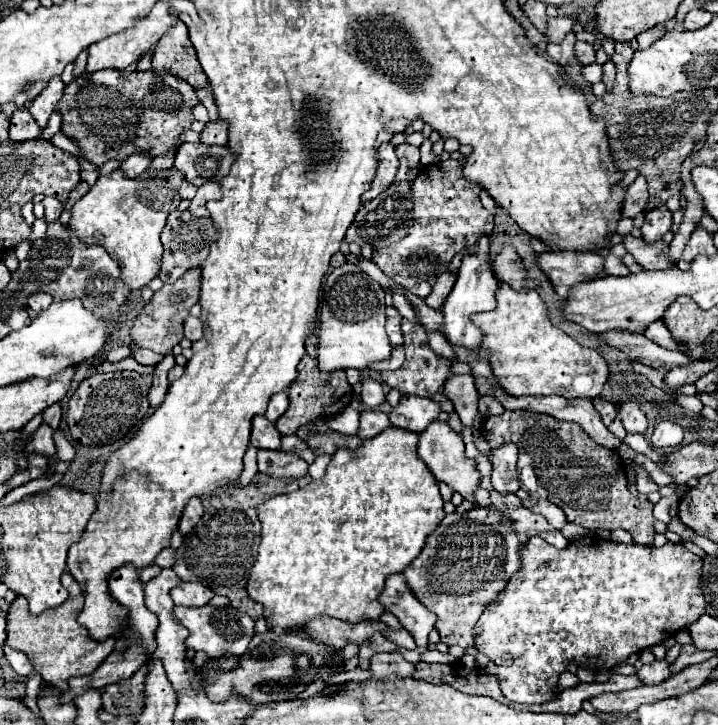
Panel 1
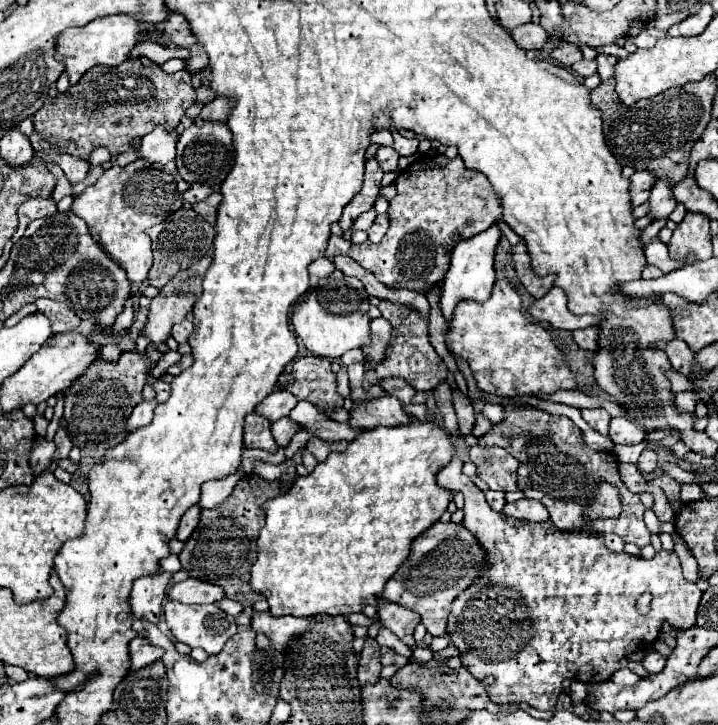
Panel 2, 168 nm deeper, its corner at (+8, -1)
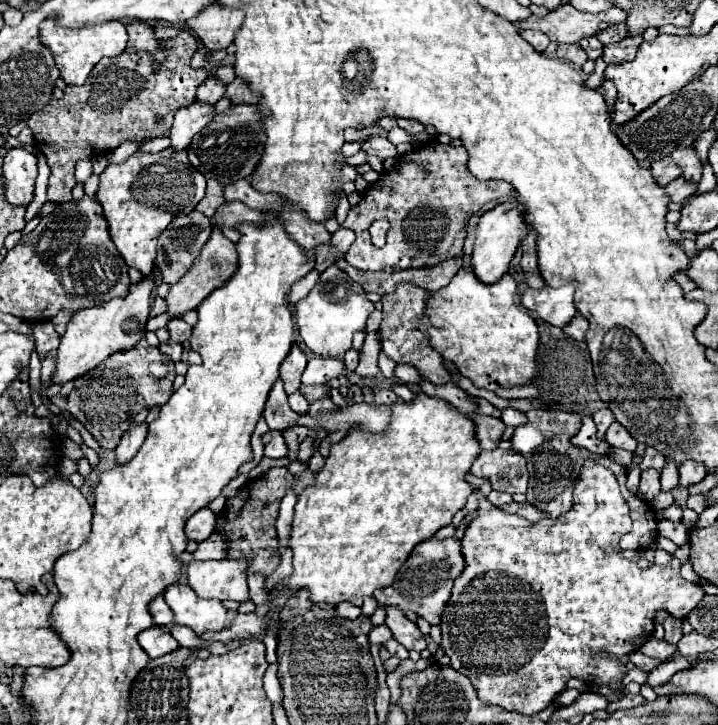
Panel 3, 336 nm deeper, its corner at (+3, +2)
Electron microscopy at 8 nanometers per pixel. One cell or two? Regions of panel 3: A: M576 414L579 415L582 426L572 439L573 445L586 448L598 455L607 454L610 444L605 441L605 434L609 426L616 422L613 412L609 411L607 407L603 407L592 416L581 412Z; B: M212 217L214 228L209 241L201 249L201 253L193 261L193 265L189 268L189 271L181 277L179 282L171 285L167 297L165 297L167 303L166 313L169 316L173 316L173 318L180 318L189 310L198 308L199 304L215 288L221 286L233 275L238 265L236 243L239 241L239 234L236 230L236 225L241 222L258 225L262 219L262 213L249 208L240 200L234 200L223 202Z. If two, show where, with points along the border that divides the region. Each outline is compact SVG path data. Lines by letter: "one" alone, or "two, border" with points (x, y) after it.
A: two, border (592, 416), (595, 433), (604, 440)
B: two, border (214, 227), (216, 226), (227, 238), (235, 243)

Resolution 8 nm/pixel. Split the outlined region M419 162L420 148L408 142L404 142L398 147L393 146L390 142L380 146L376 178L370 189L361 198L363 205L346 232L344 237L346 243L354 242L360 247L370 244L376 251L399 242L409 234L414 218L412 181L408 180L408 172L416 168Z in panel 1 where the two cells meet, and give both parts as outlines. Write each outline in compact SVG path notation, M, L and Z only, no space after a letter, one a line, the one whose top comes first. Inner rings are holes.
M390 142L381 145L379 148L379 165L376 178L372 182L370 189L366 191L361 200L363 203L376 198L380 192L388 188L388 185L396 179L399 170L399 159L397 159L396 147Z
M404 142L404 144L396 147L395 151L397 159L399 159L399 170L398 174L396 174L396 179L388 185L388 188L380 192L376 198L363 203L346 232L344 237L346 243L352 244L354 242L360 247L370 244L376 251L399 242L405 235L409 234L414 218L412 181L408 180L408 172L416 168L416 165L420 162L420 148Z

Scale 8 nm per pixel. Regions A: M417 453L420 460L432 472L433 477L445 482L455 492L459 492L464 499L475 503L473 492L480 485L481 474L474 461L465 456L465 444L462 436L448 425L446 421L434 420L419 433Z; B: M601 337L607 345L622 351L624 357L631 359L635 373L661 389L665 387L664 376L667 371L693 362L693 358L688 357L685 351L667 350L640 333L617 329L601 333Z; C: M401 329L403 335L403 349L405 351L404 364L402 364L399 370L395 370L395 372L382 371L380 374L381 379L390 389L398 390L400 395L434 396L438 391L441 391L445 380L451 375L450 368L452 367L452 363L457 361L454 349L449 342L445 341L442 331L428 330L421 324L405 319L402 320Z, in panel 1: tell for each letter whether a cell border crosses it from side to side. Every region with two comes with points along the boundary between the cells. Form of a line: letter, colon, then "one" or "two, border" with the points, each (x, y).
A: one
B: two, border (631, 360), (638, 359), (646, 365), (663, 368), (666, 371)
C: two, border (425, 328), (429, 347), (437, 355), (445, 357), (451, 363)

